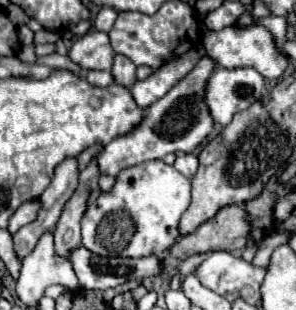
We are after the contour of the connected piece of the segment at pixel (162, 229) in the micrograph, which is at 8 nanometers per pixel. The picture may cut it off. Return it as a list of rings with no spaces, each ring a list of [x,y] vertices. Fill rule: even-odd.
[[[149,160],[125,168],[113,192],[101,194],[83,216],[83,246],[99,256],[163,256],[179,238],[179,218],[191,200],[191,180],[167,166],[163,160]]]

